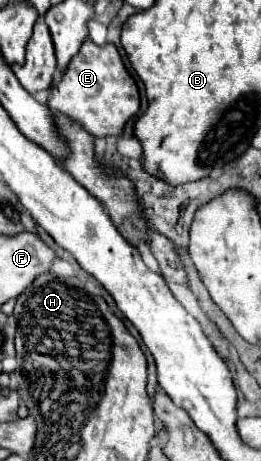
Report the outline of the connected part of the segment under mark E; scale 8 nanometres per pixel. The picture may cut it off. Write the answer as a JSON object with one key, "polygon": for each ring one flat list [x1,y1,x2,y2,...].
{"polygon":[[84,40,80,52,62,72,62,78,52,84,48,106,60,114,66,114,70,120,80,122,92,136,118,136,124,124,138,112,140,94,114,44,96,46,94,42]]}

